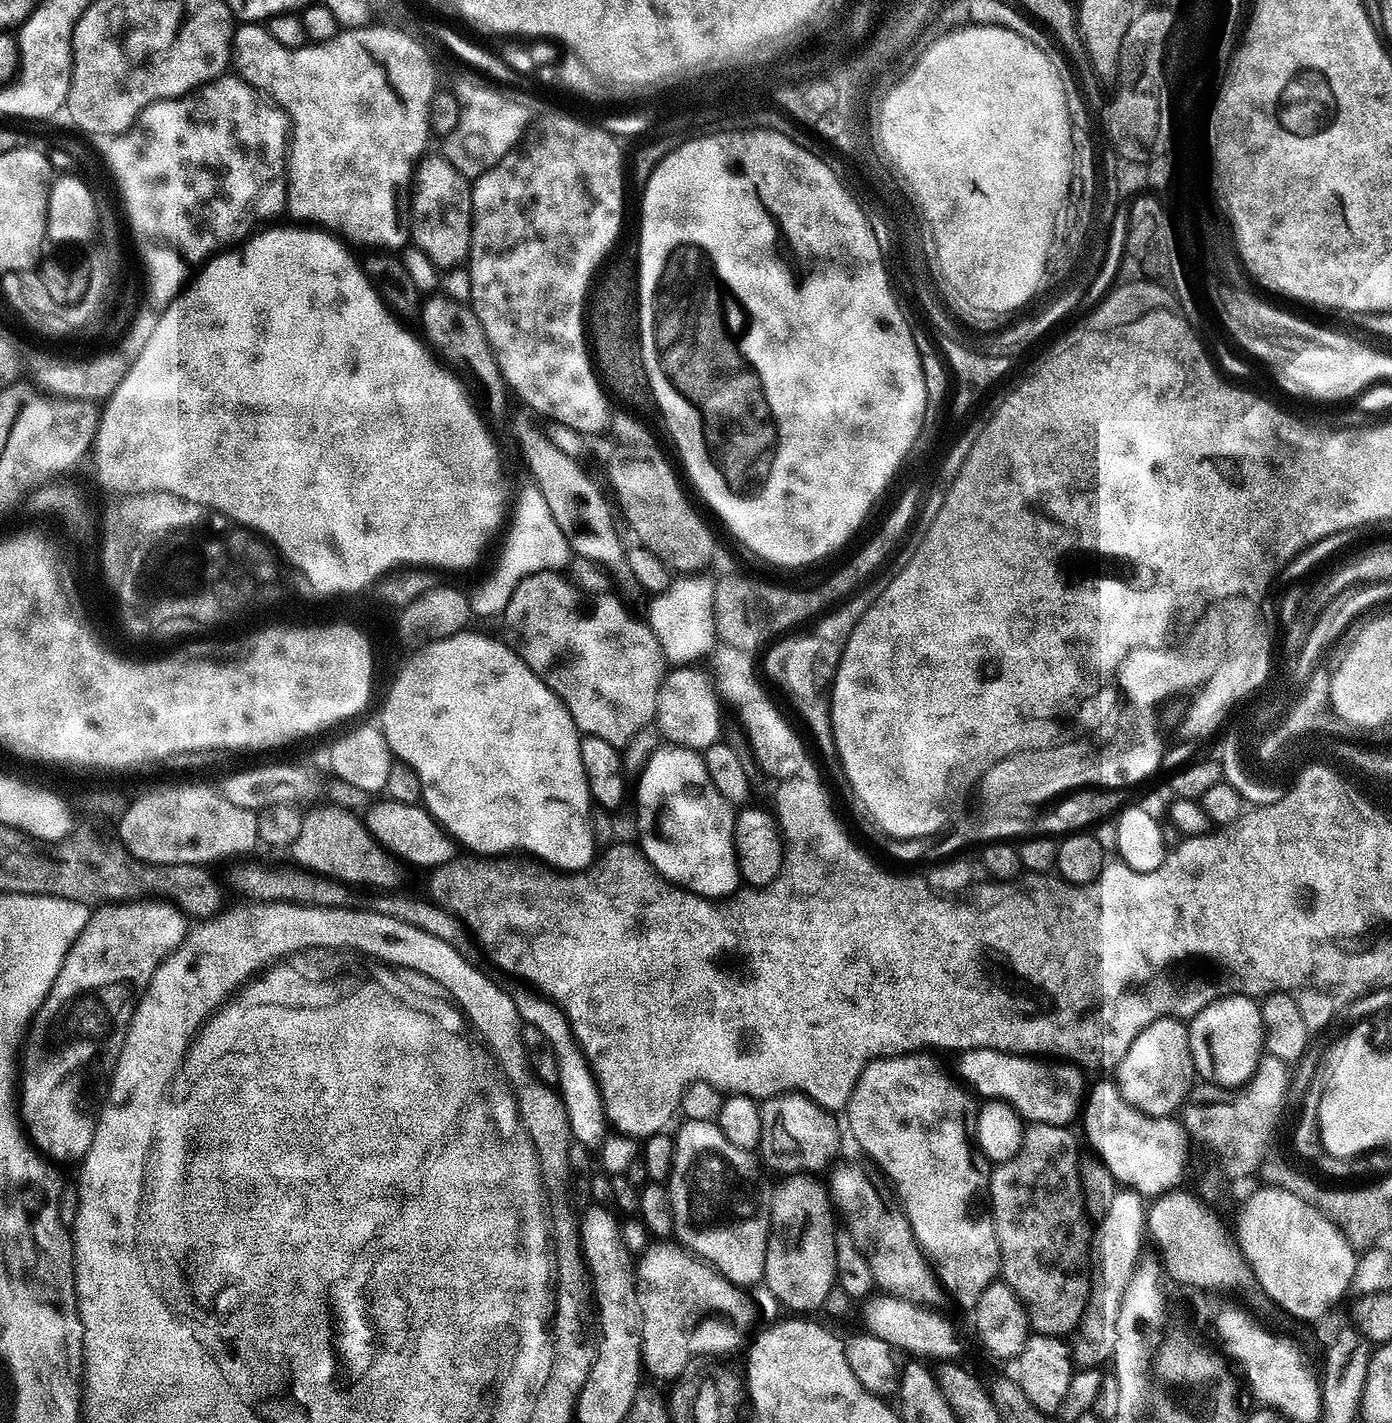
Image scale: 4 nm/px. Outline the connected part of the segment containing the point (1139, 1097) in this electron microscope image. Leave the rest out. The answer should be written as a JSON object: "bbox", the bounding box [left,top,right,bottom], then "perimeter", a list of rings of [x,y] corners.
{"bbox":[1114,1016,1197,1116],"perimeter":[[[1174,1016],[1150,1022],[1126,1050],[1126,1058],[1114,1069],[1114,1082],[1128,1102],[1148,1116],[1172,1116],[1181,1111],[1197,1079],[1188,1037],[1188,1024]]]}

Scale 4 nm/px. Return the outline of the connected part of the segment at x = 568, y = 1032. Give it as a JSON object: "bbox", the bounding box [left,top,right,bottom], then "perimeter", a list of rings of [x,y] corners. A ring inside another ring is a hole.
{"bbox":[514,991,610,1150],"perimeter":[[[535,991],[516,992],[514,999],[516,1009],[524,1024],[534,1026],[548,1040],[548,1045],[558,1058],[558,1091],[560,1101],[566,1106],[566,1114],[570,1122],[570,1130],[575,1143],[585,1144],[589,1150],[599,1149],[609,1135],[610,1128],[604,1118],[604,1103],[600,1098],[600,1088],[592,1077],[588,1060],[580,1048],[576,1035],[572,1033],[572,1024],[564,1010],[550,1000],[538,995]]]}

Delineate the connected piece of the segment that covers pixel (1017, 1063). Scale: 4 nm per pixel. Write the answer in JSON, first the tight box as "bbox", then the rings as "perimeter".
{"bbox":[956,1048,1086,1126],"perimeter":[[[985,1048],[961,1052],[957,1060],[960,1060],[956,1064],[957,1070],[960,1071],[959,1079],[977,1097],[984,1100],[1004,1100],[1020,1113],[1025,1121],[1068,1126],[1073,1123],[1071,1120],[1075,1116],[1077,1119],[1086,1095],[1085,1073],[1077,1065],[1049,1062],[1047,1059],[1031,1056],[1015,1056],[1013,1052]]]}

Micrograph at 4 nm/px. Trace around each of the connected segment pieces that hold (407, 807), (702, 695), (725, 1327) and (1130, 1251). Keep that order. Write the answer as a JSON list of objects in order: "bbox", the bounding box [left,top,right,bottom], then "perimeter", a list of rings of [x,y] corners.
[{"bbox":[362,799,458,870],"perimeter":[[[377,799],[363,813],[362,819],[368,833],[397,861],[431,870],[453,860],[458,848],[444,827],[428,813],[428,809],[416,804],[407,804],[404,800]]]},{"bbox":[654,666,722,750],"perimeter":[[[676,666],[665,675],[658,694],[654,722],[660,729],[661,737],[669,745],[703,750],[721,739],[720,706],[722,707],[722,700],[717,695],[713,677],[705,669],[704,673],[702,669],[696,667],[700,666]]]},{"bbox":[636,1243,752,1382],"perimeter":[[[652,1243],[656,1244],[645,1250],[636,1265],[636,1293],[642,1310],[642,1364],[647,1375],[649,1372],[672,1382],[683,1377],[680,1375],[684,1367],[695,1356],[732,1352],[740,1343],[743,1345],[752,1324],[752,1304],[743,1287],[731,1284],[711,1264],[704,1263],[679,1243]]]},{"bbox":[1071,1188,1146,1369],"perimeter":[[[1129,1188],[1119,1189],[1114,1196],[1114,1203],[1110,1206],[1106,1218],[1102,1218],[1095,1225],[1092,1233],[1092,1247],[1090,1249],[1090,1279],[1092,1289],[1086,1302],[1086,1310],[1080,1319],[1080,1327],[1075,1333],[1076,1344],[1071,1345],[1072,1356],[1080,1368],[1099,1369],[1100,1364],[1108,1364],[1114,1354],[1114,1342],[1117,1341],[1117,1319],[1121,1309],[1122,1298],[1125,1297],[1127,1286],[1131,1279],[1138,1275],[1136,1263],[1140,1260],[1140,1251],[1146,1248],[1146,1200],[1139,1192]]]}]

